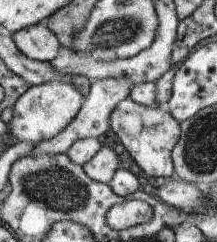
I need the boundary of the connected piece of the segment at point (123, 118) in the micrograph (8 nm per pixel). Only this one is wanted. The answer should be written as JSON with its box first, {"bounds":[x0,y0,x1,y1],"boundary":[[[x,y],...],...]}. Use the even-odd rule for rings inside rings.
{"bounds":[109,98,181,177],"boundary":[[[125,98],[111,111],[109,127],[117,133],[127,153],[149,177],[175,176],[172,153],[180,139],[181,129],[180,122],[168,112],[165,106],[149,107]]]}

